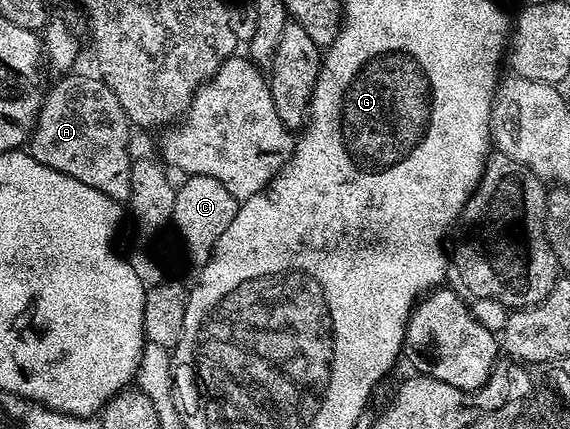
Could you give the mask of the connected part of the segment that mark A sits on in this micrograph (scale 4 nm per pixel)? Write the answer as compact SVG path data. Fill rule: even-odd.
M77 72L62 76L65 78L55 82L53 90L44 94L37 125L27 142L28 152L32 153L35 159L39 159L43 167L63 171L63 175L71 175L71 179L79 179L79 183L87 183L87 187L103 191L103 195L115 202L128 202L131 195L131 167L134 162L134 158L129 157L129 116L117 103L115 91L111 91L111 87L107 87L107 83L101 80L100 76L88 77L85 73Z

